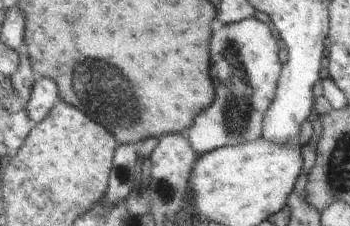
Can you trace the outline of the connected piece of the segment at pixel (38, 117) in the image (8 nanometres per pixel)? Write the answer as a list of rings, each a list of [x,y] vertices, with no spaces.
[[[36,77],[30,97],[24,107],[27,117],[35,124],[42,122],[59,100],[58,84],[48,78]]]

